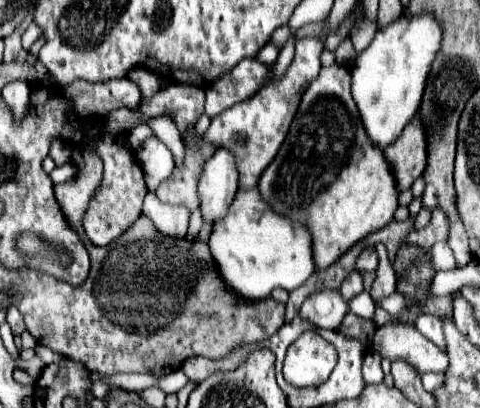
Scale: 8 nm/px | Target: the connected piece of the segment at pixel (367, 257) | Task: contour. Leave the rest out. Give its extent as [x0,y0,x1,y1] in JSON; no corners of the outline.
[356,247,378,271]

